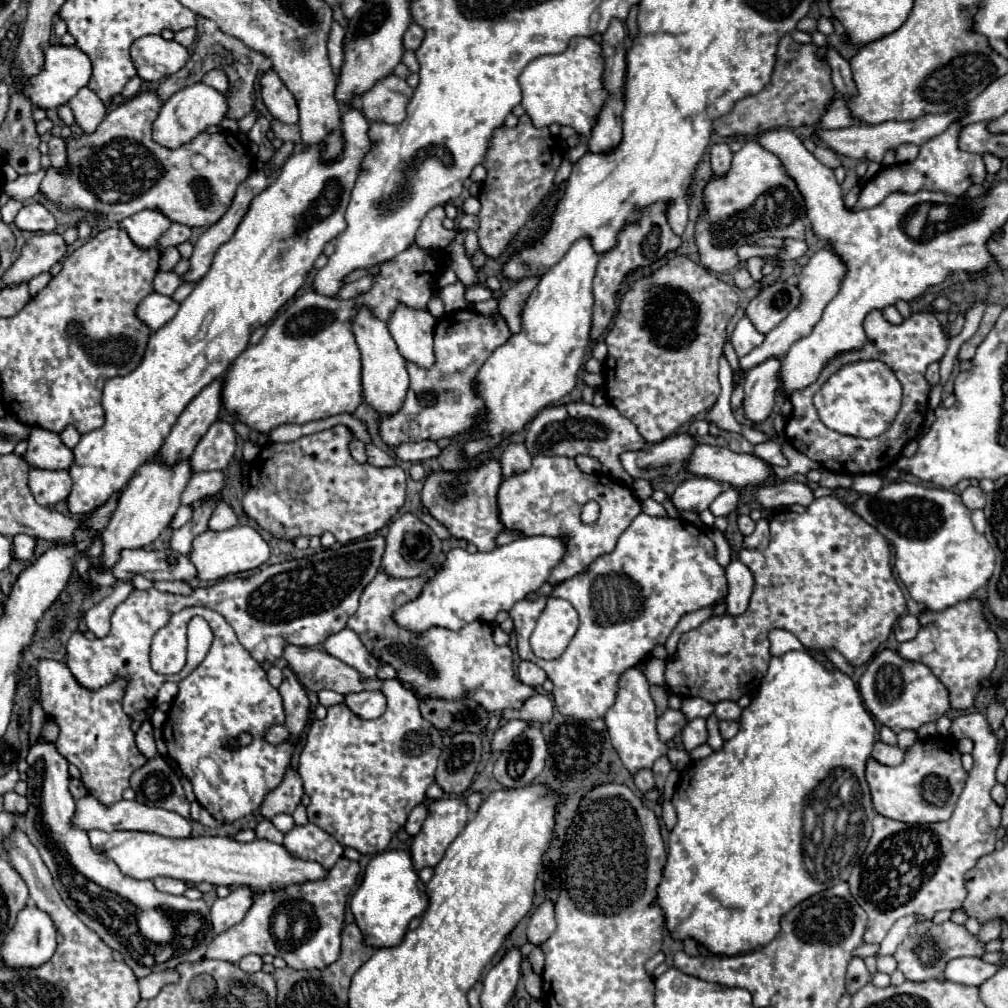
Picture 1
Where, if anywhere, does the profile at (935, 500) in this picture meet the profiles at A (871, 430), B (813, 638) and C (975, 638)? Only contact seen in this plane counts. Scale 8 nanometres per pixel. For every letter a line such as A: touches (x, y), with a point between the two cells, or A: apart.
A: apart
B: touches (884, 539)
C: touches (948, 606)

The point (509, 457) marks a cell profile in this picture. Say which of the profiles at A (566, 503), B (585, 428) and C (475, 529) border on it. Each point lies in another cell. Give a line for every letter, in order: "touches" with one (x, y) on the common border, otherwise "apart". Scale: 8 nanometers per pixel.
A: touches (522, 472)
B: touches (527, 449)
C: touches (501, 470)

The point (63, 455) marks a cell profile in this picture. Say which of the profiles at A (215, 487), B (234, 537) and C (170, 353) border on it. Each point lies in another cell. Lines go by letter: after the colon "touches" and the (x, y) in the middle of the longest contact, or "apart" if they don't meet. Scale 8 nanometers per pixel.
A: apart
B: apart
C: touches (73, 459)

